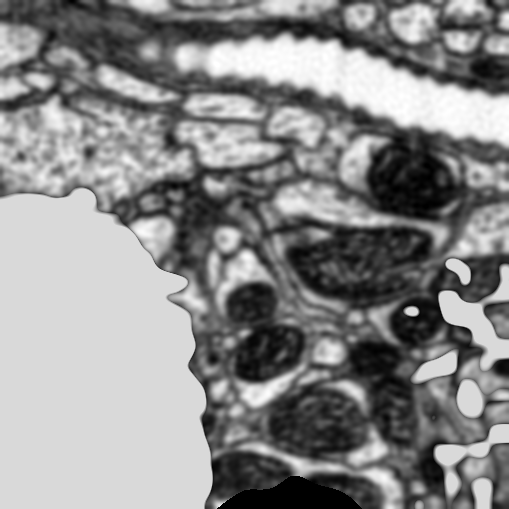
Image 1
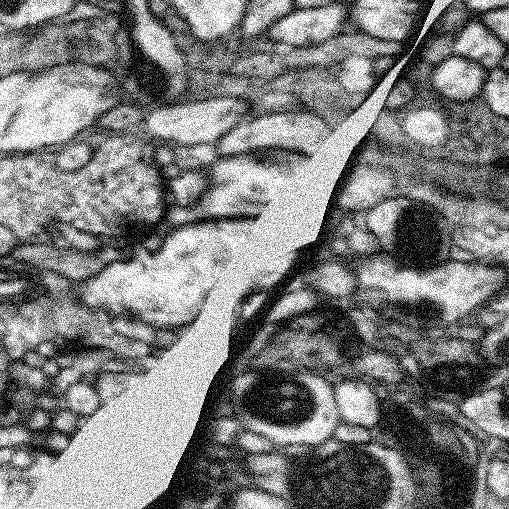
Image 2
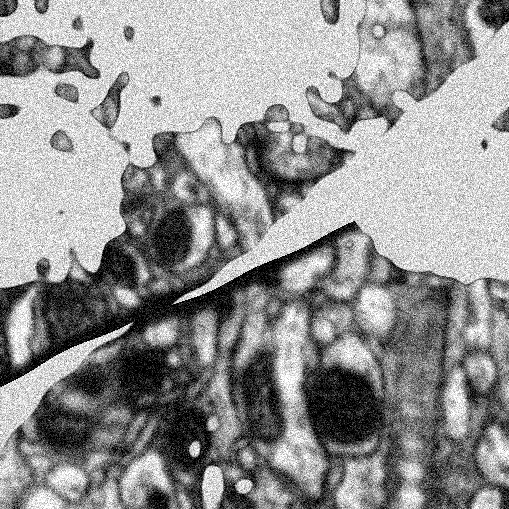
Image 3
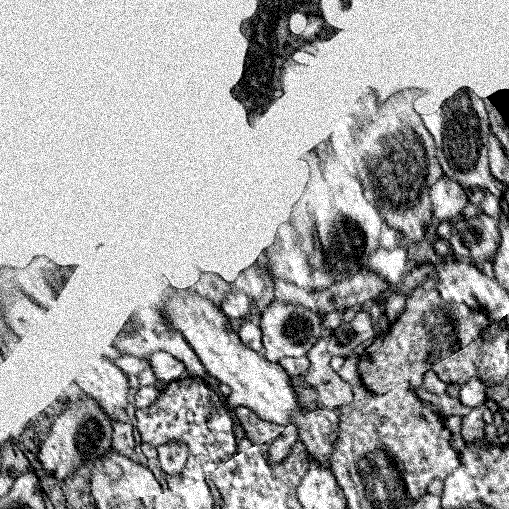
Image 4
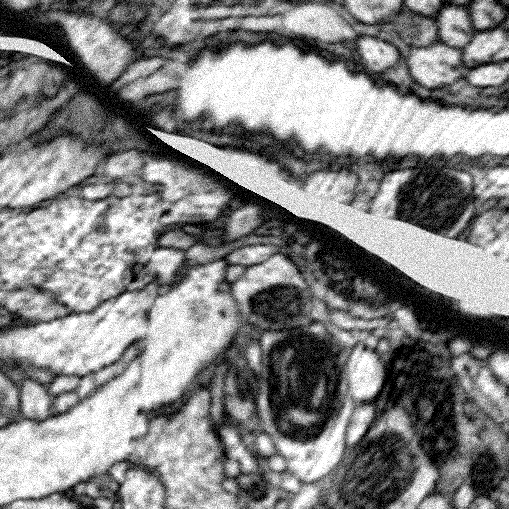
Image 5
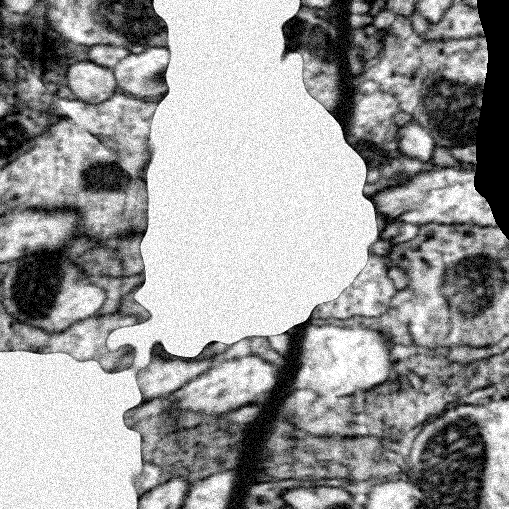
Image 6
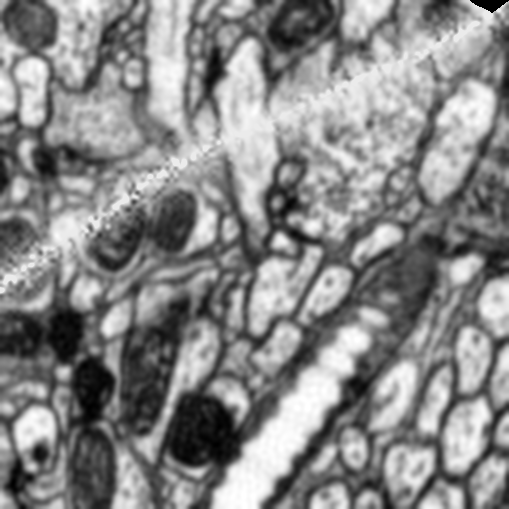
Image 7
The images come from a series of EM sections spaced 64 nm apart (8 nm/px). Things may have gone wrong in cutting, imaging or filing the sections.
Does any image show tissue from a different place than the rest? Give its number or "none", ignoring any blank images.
none

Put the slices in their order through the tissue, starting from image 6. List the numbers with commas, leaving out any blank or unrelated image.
6, 4, 2, 3, 7, 1, 5

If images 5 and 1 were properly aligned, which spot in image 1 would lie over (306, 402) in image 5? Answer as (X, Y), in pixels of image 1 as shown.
(264, 361)

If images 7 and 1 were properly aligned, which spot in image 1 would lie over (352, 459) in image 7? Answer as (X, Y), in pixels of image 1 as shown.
(374, 16)

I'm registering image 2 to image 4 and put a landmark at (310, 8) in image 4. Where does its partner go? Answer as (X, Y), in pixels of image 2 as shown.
(438, 499)

